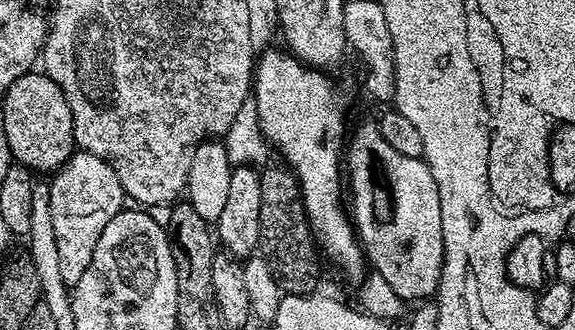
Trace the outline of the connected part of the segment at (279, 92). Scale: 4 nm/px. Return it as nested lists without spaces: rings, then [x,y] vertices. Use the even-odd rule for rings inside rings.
[[[270,47],[263,52],[261,56],[257,58],[256,68],[254,71],[254,80],[252,82],[252,98],[256,103],[256,111],[259,112],[259,125],[262,128],[262,133],[267,142],[276,150],[279,149],[282,152],[281,160],[285,162],[289,168],[293,169],[294,176],[298,179],[298,185],[302,188],[302,202],[306,208],[306,214],[310,220],[310,229],[314,233],[315,242],[320,246],[321,252],[326,253],[343,269],[346,273],[358,273],[361,274],[364,269],[364,254],[362,247],[358,243],[358,234],[354,231],[352,224],[352,217],[349,212],[344,208],[344,146],[348,141],[348,129],[346,133],[346,101],[342,98],[342,93],[329,81],[327,74],[320,69],[312,69],[309,65],[302,64],[293,53],[289,51],[283,51],[281,48],[274,49]]]

